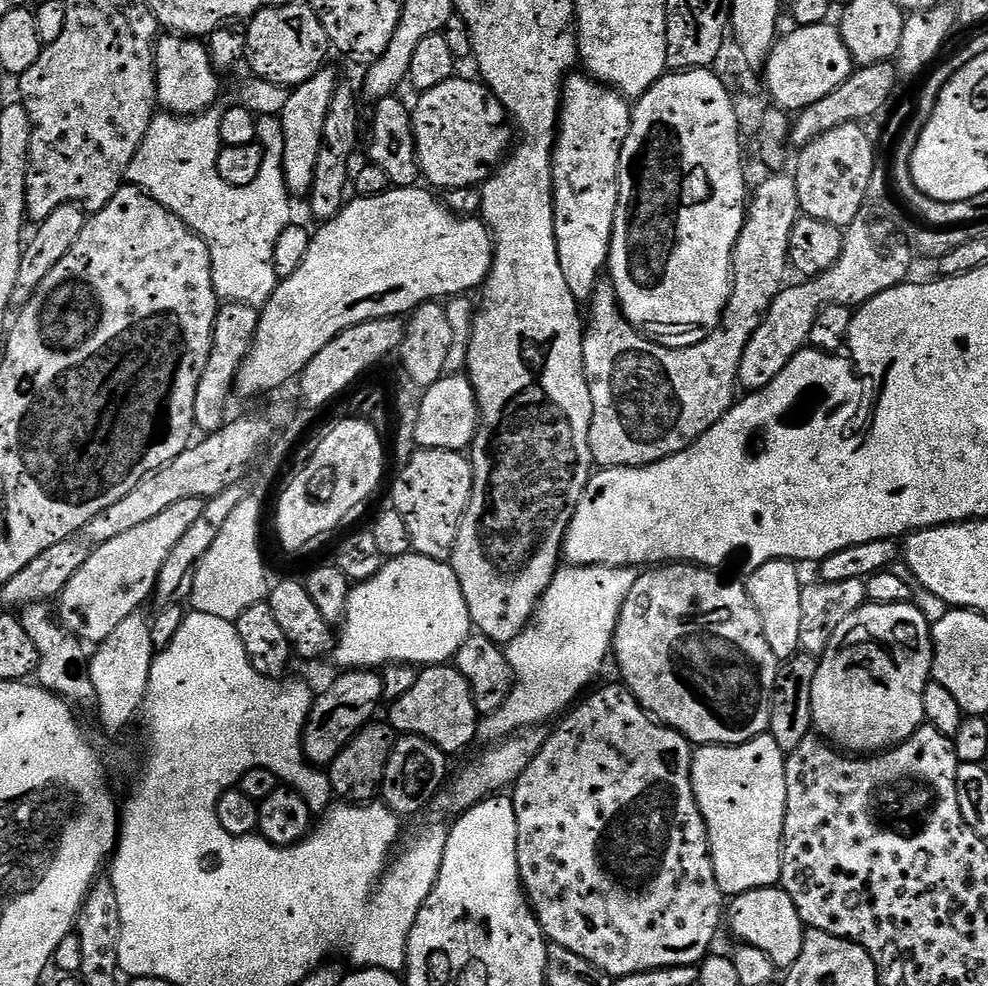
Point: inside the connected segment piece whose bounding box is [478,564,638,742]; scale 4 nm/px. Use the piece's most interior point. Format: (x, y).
(563, 649)

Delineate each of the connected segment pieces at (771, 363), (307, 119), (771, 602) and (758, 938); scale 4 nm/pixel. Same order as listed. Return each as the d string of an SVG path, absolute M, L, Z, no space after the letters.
M899 203L865 206L850 222L844 233L844 245L840 261L820 276L805 279L804 284L781 288L774 298L762 326L754 330L740 363L738 384L749 393L759 392L786 366L795 356L803 352L810 338L810 326L814 318L826 306L837 304L855 309L857 306L874 299L891 288L897 288L909 279L914 249L910 243L910 223L905 209Z
M325 66L306 82L291 89L286 98L286 106L279 109L280 132L284 135L282 166L289 193L296 198L307 197L314 182L314 166L318 166L318 150L322 146L322 126L326 126L326 114L338 87L336 72Z
M771 560L746 577L748 597L758 610L758 618L762 618L762 634L766 634L766 642L780 662L801 651L802 579L796 573L796 568L797 565L791 560Z
M779 886L750 890L741 896L731 897L726 908L726 924L732 927L737 941L757 948L763 956L768 956L776 963L777 969L787 970L802 954L802 942L806 925L798 914L794 902L790 902L790 894L786 894Z

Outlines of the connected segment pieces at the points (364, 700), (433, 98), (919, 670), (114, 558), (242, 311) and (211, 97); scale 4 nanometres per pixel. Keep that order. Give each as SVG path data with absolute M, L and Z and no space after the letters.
M351 669L342 674L313 699L302 744L306 759L314 766L331 764L353 732L369 723L372 708L383 699L379 673L367 669Z
M460 79L447 80L442 82L442 86L434 86L434 90L419 93L420 101L417 102L416 108L414 104L411 109L412 134L416 139L416 161L420 164L421 177L425 181L428 179L427 183L433 189L451 190L483 185L493 171L500 167L514 140L508 125L508 114L496 95L483 82Z
M865 602L834 630L812 683L815 731L837 749L879 754L906 742L925 723L922 694L932 675L932 630L915 603Z
M205 497L182 498L182 502L174 502L174 506L166 506L162 514L150 518L150 522L142 522L127 534L119 538L110 538L110 542L97 544L91 549L78 574L66 582L60 592L58 603L58 619L64 629L83 640L85 645L101 644L125 618L141 611L156 590L156 579L162 570L162 562L178 546L182 534L194 526L194 521L202 515Z
M224 302L217 307L210 358L206 362L206 370L202 370L198 394L194 394L194 418L196 428L202 430L201 433L217 432L219 428L224 427L226 417L229 415L228 395L230 397L233 395L236 375L254 342L259 321L259 311L245 304Z
M164 34L156 41L156 99L165 113L177 118L195 116L213 107L220 92L216 68L208 57L207 47L199 39Z

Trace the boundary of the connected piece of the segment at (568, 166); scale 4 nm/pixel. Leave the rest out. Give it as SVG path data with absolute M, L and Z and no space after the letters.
M587 74L576 75L569 75L564 81L564 92L560 96L560 123L556 129L556 144L552 150L552 205L554 206L554 234L558 246L558 266L562 266L562 274L566 278L566 286L570 286L570 294L574 294L577 302L588 302L591 301L596 283L602 279L602 273L608 263L608 251L614 230L614 214L618 210L618 194L620 193L620 155L622 146L626 142L626 134L632 125L632 108L629 101L615 88L609 88L608 85L601 84L600 81L592 79Z

